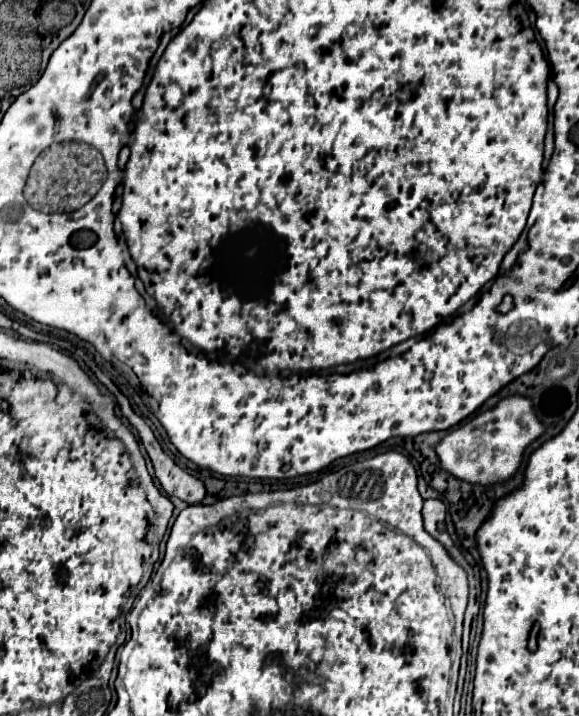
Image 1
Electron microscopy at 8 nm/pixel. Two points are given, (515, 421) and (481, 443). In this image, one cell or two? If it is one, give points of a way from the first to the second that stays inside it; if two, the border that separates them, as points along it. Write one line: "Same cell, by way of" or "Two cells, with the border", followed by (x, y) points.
Same cell, by way of (500, 438)

